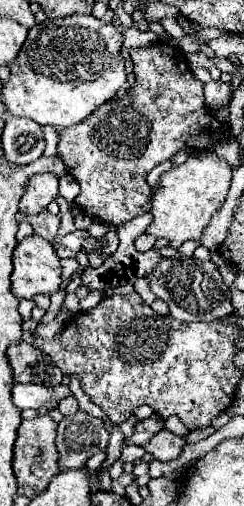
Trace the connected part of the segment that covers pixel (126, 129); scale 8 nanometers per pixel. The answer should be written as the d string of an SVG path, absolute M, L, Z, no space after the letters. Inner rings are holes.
M158 41L146 47L130 49L130 57L134 61L136 83L130 95L112 97L112 101L100 105L92 115L80 121L74 127L58 131L58 157L64 161L68 173L80 185L80 195L74 203L92 219L100 219L102 223L122 225L144 211L150 211L152 189L146 183L146 175L162 161L172 159L180 149L196 149L204 151L212 145L194 145L196 135L210 129L216 121L204 103L204 83L198 81L190 67L184 61L184 55L170 43Z

